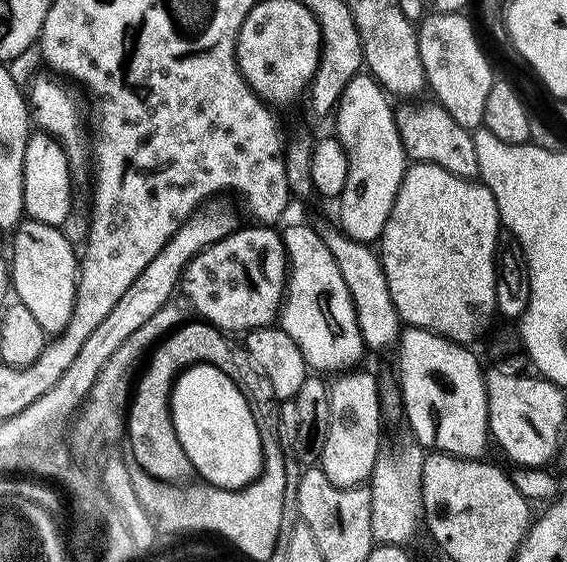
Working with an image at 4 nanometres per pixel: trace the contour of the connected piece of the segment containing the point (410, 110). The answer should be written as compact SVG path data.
M422 100L420 103L405 103L396 110L399 135L403 139L406 158L410 162L423 165L438 165L443 171L451 171L451 175L459 175L470 179L477 177L479 158L475 156L473 134L468 129L459 127L451 115L436 100Z

